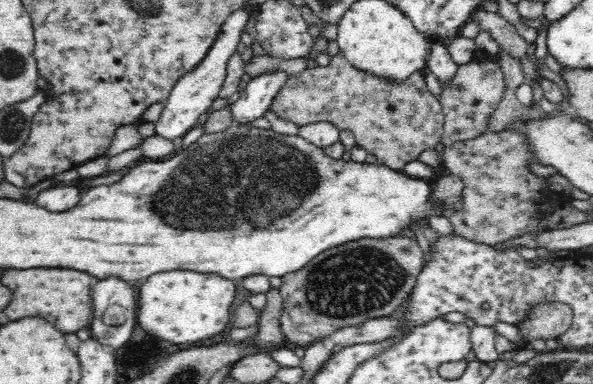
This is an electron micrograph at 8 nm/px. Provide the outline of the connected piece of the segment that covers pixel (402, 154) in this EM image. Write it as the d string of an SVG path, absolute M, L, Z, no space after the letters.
M344 54L331 58L328 66L290 75L273 99L270 111L297 126L332 122L338 130L350 130L355 142L375 155L378 164L402 170L426 149L434 149L443 138L445 114L438 98L428 90L425 72L404 82L382 80L352 66Z

